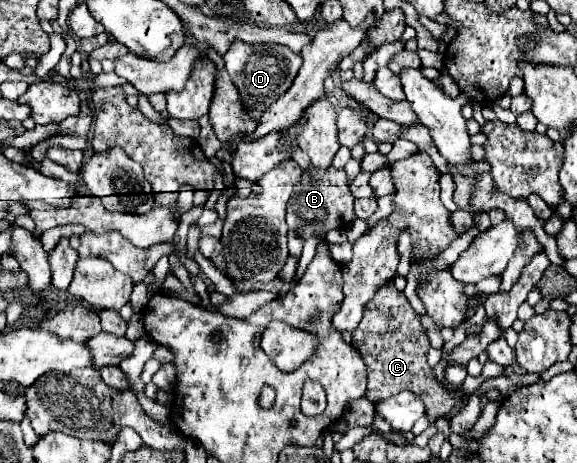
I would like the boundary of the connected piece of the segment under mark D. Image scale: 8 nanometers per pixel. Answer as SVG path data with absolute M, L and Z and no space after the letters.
M234 40L230 44L230 50L224 54L224 62L232 82L240 90L244 106L248 106L248 112L256 120L260 120L264 108L272 104L276 96L282 96L290 88L292 80L296 78L296 72L300 70L302 56L280 44L246 44L242 40Z

